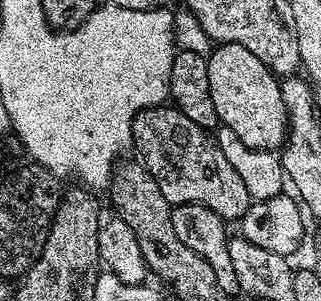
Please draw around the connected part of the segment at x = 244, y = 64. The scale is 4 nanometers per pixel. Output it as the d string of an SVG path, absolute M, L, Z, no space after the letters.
M218 44L212 49L213 53L207 56L207 78L211 81L211 102L215 105L215 114L224 127L235 130L239 139L255 150L277 152L284 145L286 136L289 135L289 115L287 106L283 102L281 93L281 80L274 76L273 71L251 50L243 50L238 44Z

